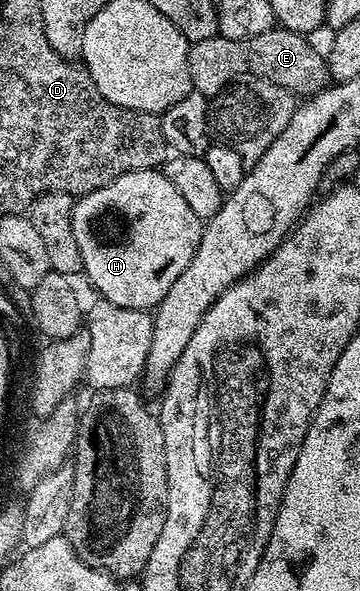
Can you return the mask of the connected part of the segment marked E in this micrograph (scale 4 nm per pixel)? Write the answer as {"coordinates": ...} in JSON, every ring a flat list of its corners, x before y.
{"coordinates":[[273,28,262,32,262,36,250,36,246,40,230,40,217,36,210,40,193,42,188,48,192,89,205,94,211,100,227,90,241,76,251,76,256,80,278,84,297,96,316,94,329,85,330,75,325,55,321,51,319,54,308,42,311,41,305,35,283,28]]}

